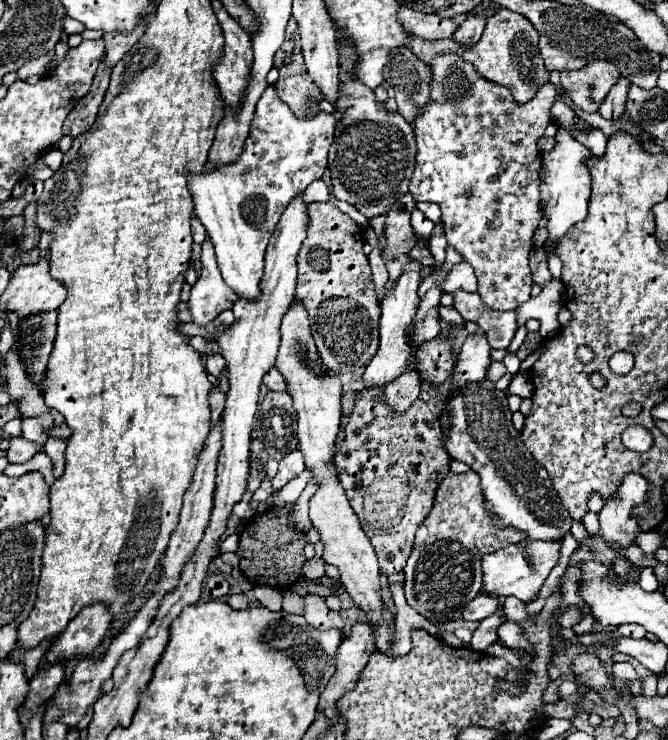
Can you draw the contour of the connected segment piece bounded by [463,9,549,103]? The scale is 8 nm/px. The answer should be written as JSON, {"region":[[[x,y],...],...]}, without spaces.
{"region":[[[497,9],[493,17],[489,17],[481,39],[473,45],[463,47],[463,59],[473,63],[481,77],[501,83],[511,89],[517,103],[527,103],[539,85],[549,81],[547,69],[537,49],[537,31],[531,21],[515,11]]]}

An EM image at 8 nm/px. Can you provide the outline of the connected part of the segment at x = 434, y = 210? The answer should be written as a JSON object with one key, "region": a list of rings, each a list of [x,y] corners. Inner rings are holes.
{"region":[[[417,203],[417,209],[419,209],[429,221],[433,221],[435,225],[441,223],[441,209],[439,209],[437,203]]]}

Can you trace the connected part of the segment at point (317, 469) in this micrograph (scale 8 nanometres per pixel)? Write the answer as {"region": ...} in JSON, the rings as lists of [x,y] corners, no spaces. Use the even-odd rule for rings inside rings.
{"region":[[[293,299],[291,307],[281,321],[281,345],[277,353],[275,367],[281,371],[287,383],[287,393],[293,399],[297,411],[297,439],[299,451],[305,459],[305,469],[311,473],[311,481],[317,481],[317,491],[309,501],[309,519],[321,535],[325,545],[323,559],[339,569],[339,581],[345,591],[351,595],[357,607],[367,613],[367,619],[375,623],[377,631],[377,649],[387,653],[389,635],[393,631],[395,617],[391,611],[385,611],[385,603],[379,593],[379,563],[375,551],[355,519],[355,511],[347,503],[343,485],[339,483],[339,471],[335,471],[335,439],[341,423],[341,377],[331,371],[311,371],[311,363],[317,363],[317,347],[309,329],[309,315],[301,299]]]}

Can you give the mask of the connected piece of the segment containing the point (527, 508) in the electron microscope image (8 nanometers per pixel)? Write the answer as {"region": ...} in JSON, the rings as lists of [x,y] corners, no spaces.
{"region":[[[483,379],[479,383],[467,383],[449,401],[449,409],[451,409],[451,431],[449,431],[447,441],[445,441],[447,453],[457,461],[465,461],[473,471],[479,473],[481,489],[483,489],[483,495],[487,499],[489,511],[495,517],[499,517],[495,523],[499,527],[513,525],[515,529],[527,533],[527,539],[523,539],[521,545],[525,545],[531,539],[549,539],[549,541],[563,539],[563,535],[571,529],[569,511],[561,505],[547,471],[527,451],[525,443],[521,441],[521,431],[517,431],[513,427],[511,409],[507,407],[507,393],[495,389],[495,385],[489,379]]]}

